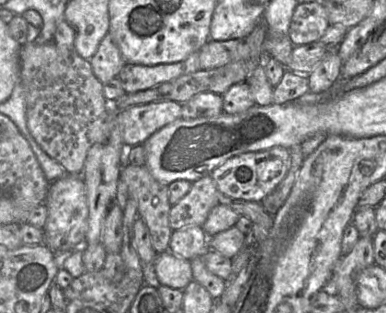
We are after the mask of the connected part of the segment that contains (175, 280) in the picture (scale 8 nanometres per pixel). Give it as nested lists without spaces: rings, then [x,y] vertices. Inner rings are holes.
[[[170,250],[158,255],[154,268],[161,285],[184,290],[193,281],[191,260],[179,257]]]

